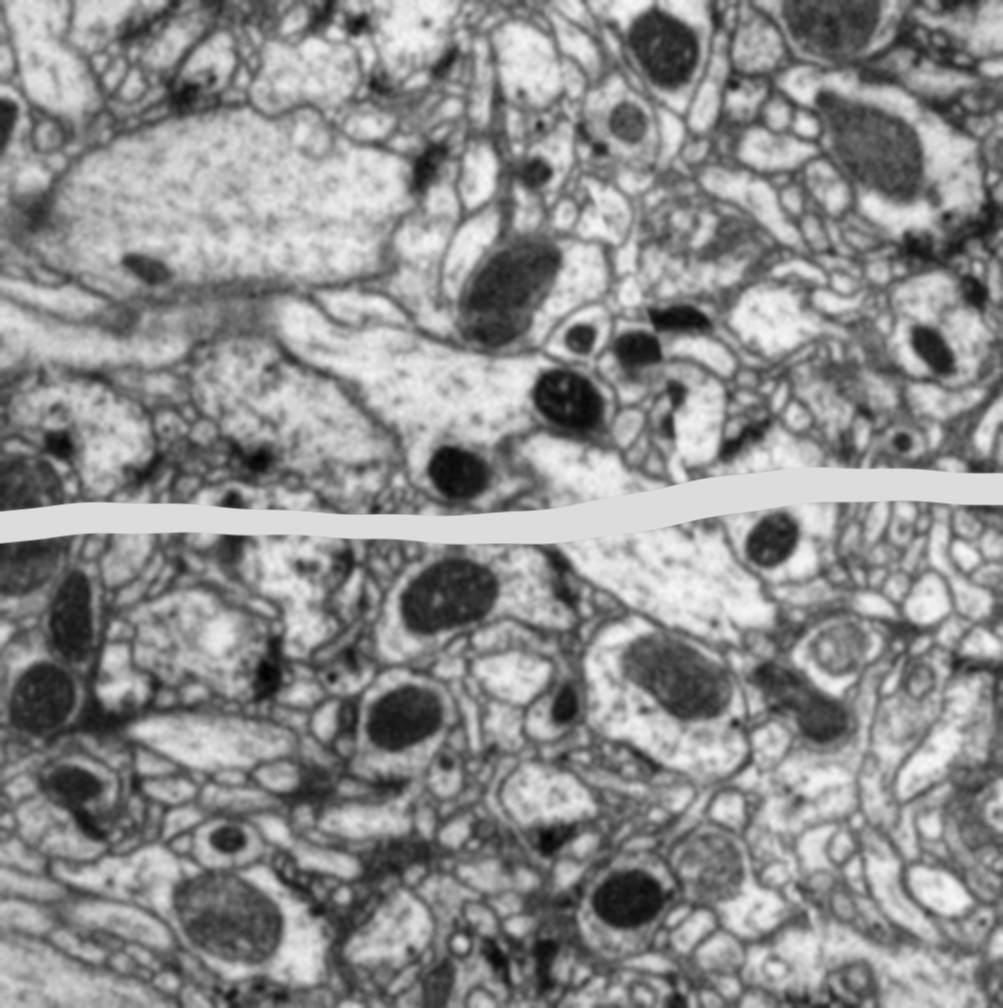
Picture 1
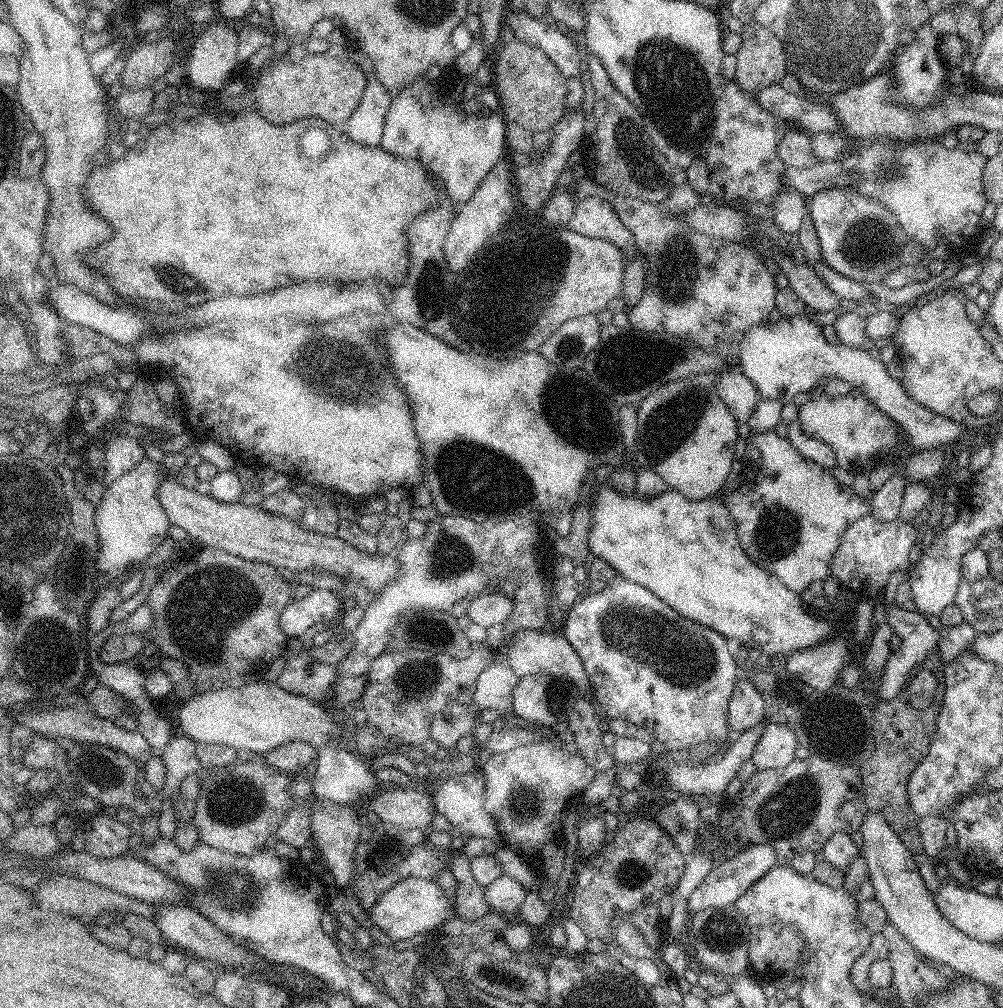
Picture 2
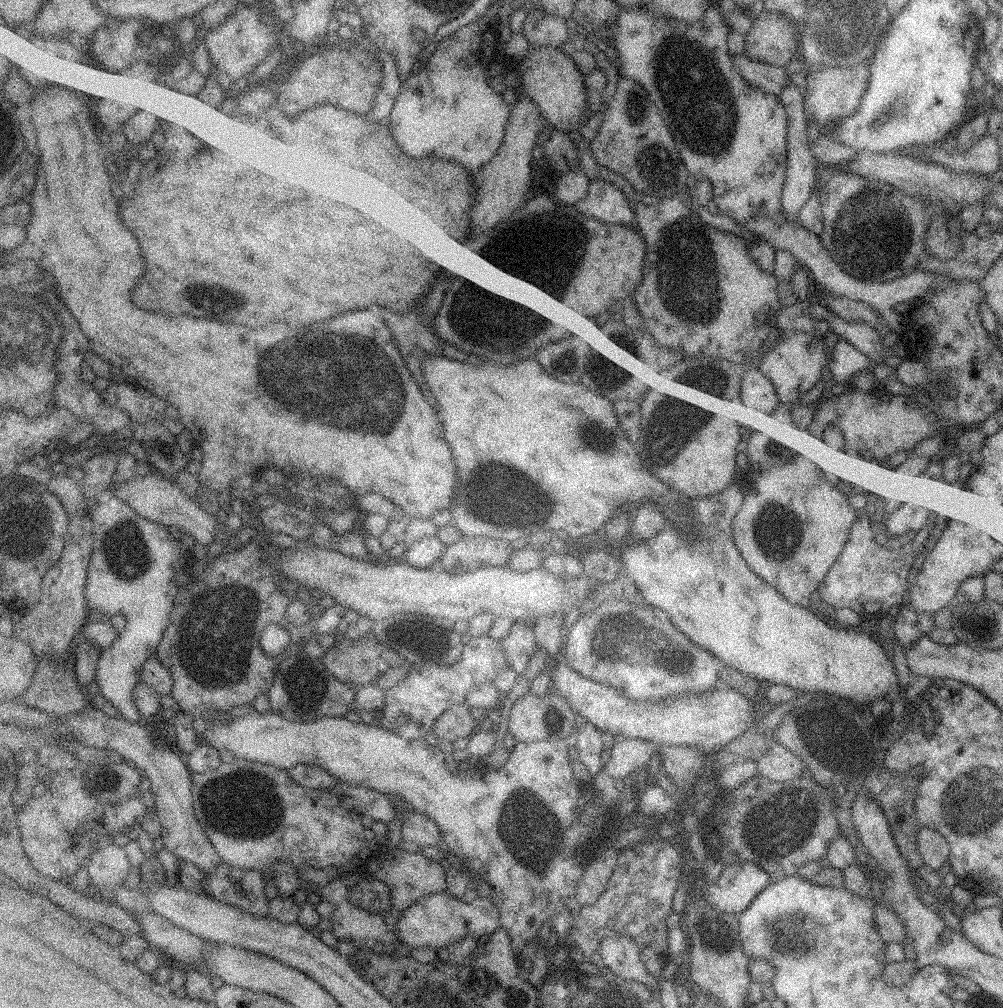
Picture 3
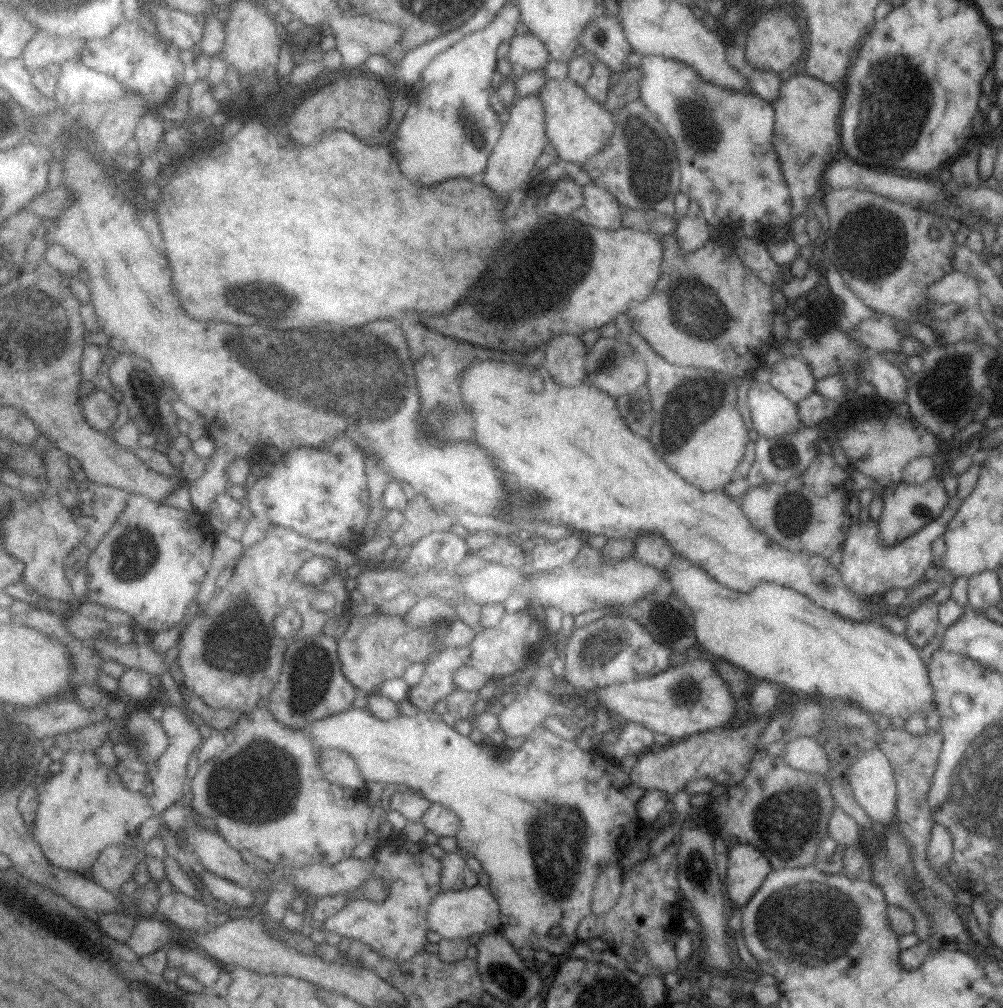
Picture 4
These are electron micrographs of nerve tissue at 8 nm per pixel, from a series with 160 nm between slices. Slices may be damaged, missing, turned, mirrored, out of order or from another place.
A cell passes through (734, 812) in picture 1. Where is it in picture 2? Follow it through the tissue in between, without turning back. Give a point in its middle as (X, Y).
(710, 780)

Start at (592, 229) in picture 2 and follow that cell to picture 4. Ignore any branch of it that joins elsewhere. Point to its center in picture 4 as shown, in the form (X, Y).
(601, 209)

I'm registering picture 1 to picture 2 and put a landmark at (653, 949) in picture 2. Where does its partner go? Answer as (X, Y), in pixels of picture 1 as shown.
(658, 974)

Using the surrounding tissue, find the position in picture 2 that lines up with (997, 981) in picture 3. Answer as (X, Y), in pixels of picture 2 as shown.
(1001, 974)

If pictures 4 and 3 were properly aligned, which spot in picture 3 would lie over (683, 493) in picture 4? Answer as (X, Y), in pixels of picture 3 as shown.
(681, 498)

